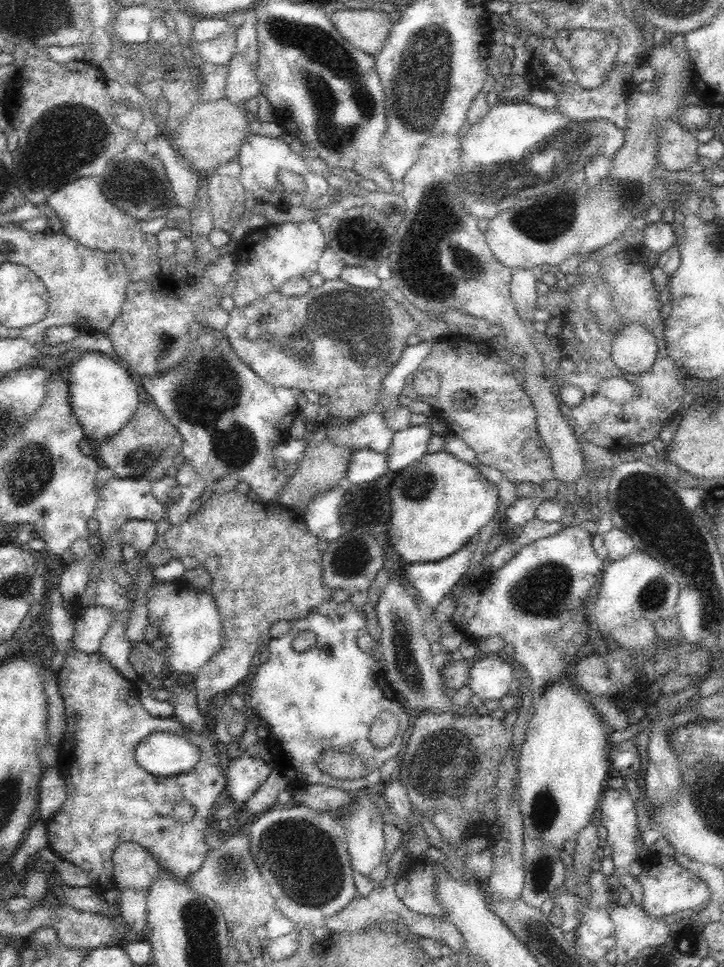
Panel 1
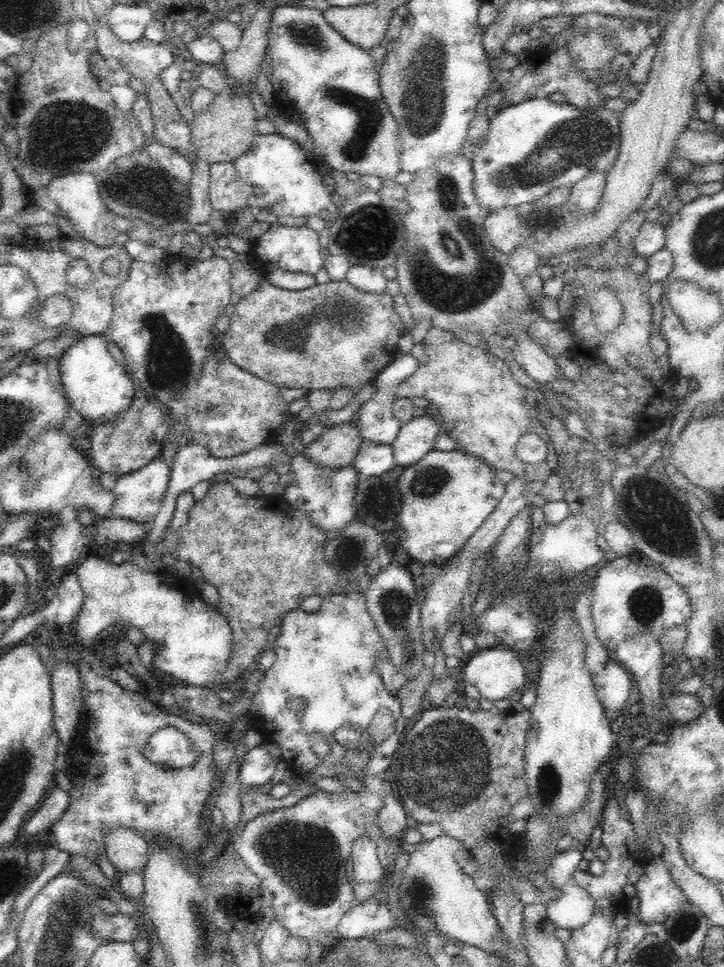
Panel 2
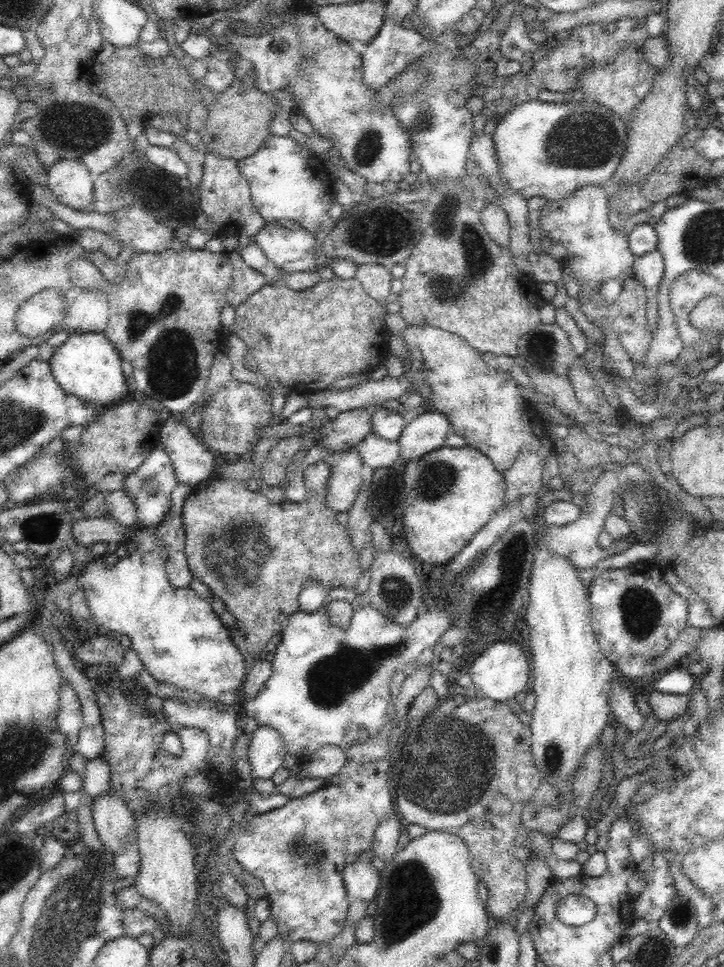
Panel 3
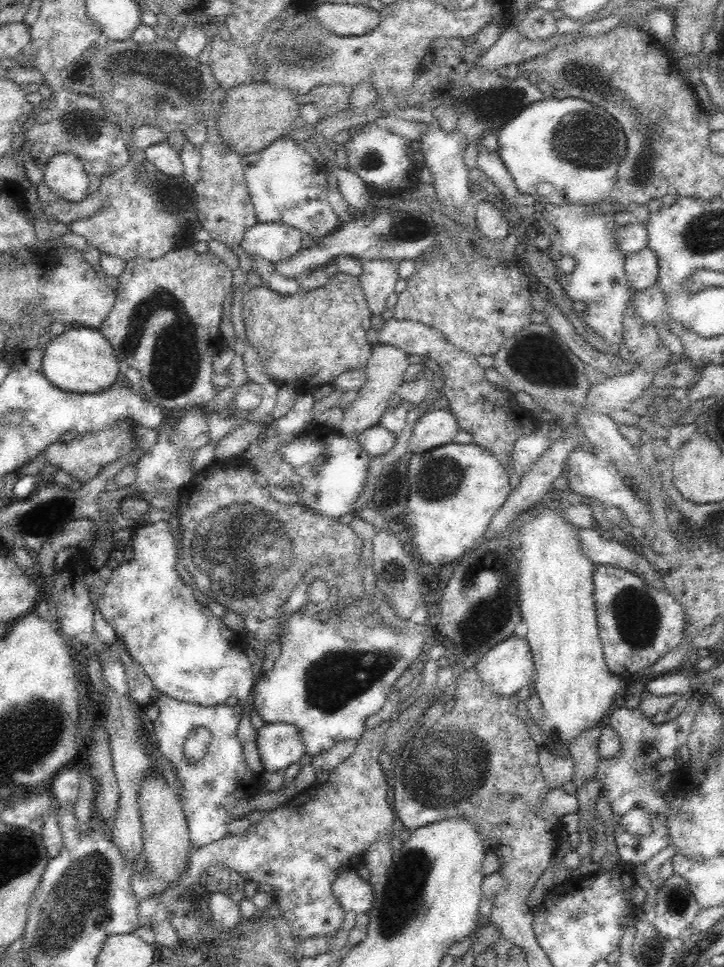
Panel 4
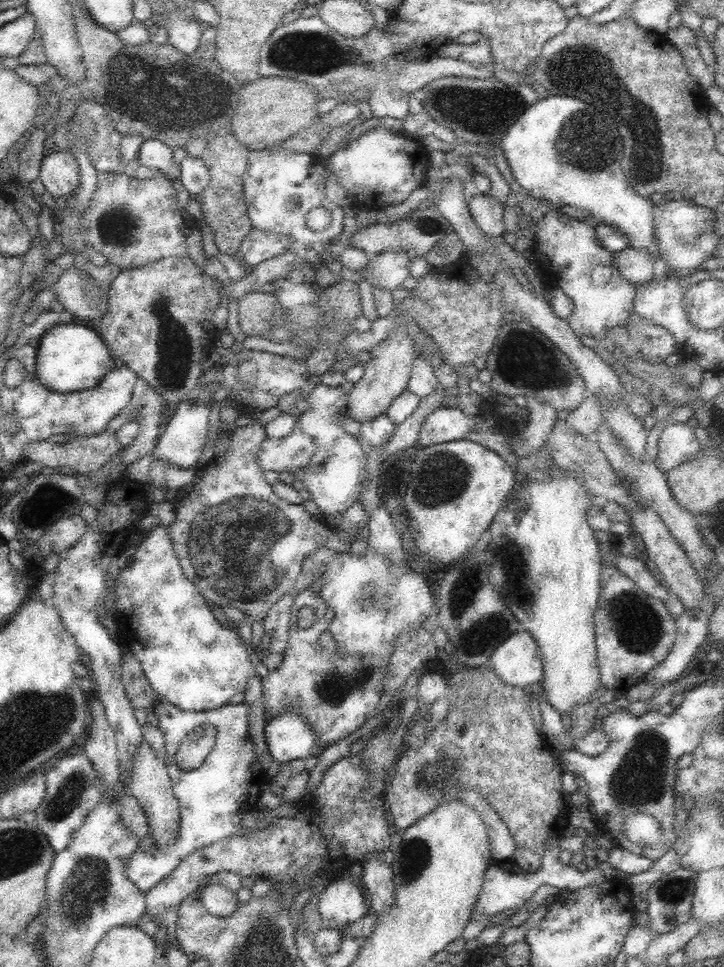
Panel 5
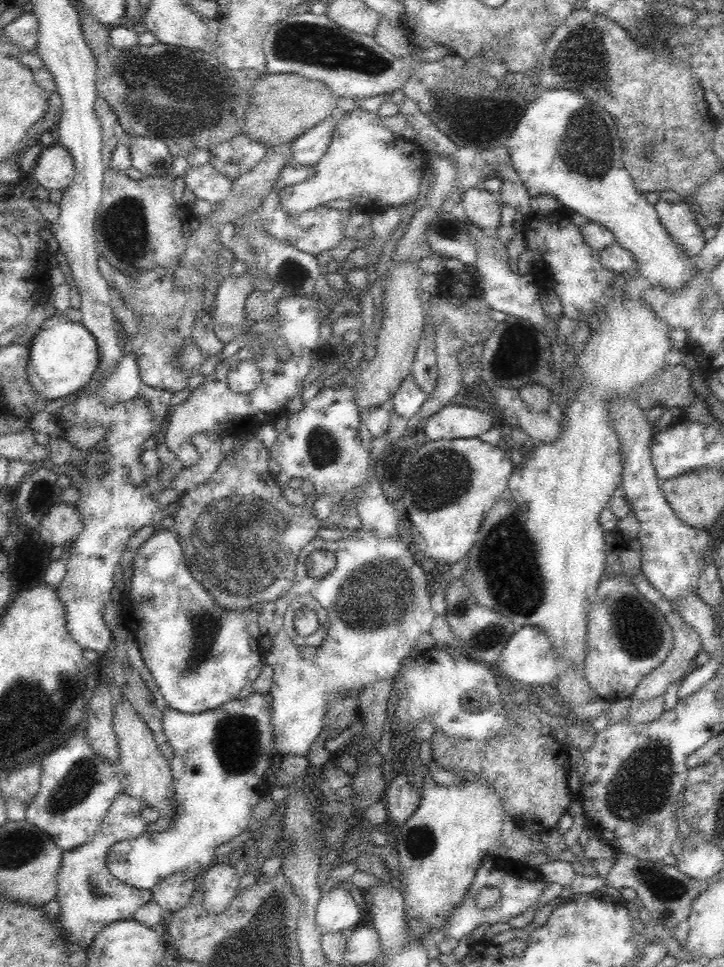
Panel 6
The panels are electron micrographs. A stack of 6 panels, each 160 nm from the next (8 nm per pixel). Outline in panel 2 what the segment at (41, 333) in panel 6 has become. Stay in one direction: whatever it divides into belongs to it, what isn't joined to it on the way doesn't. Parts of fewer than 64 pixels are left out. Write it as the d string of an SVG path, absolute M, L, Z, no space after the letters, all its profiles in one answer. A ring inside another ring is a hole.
M106 333L80 338L70 346L59 360L63 391L73 410L79 412L87 423L110 422L132 404L138 392L125 364L118 363L108 351Z

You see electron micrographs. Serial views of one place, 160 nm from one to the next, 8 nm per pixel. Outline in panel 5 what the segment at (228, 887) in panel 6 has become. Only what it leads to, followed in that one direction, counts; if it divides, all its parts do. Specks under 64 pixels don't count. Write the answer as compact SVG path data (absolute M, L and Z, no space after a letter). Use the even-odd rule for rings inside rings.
M218 880L216 882L206 881L200 889L198 897L208 914L217 917L232 914L232 911L236 910L236 906L238 906L236 891L226 887Z

